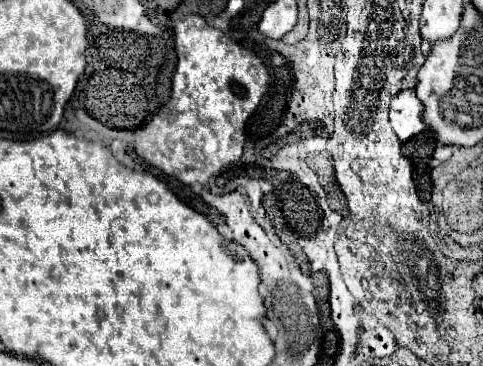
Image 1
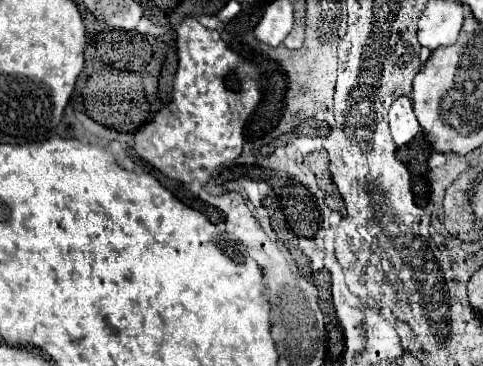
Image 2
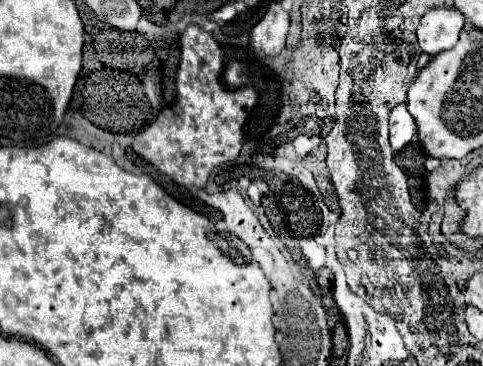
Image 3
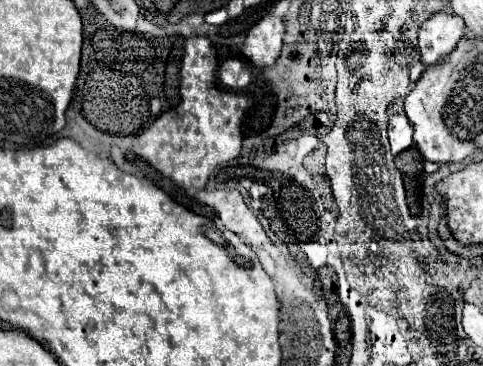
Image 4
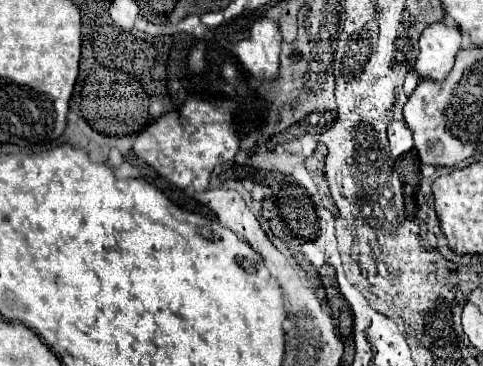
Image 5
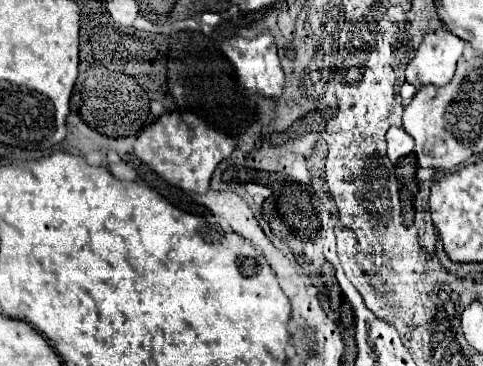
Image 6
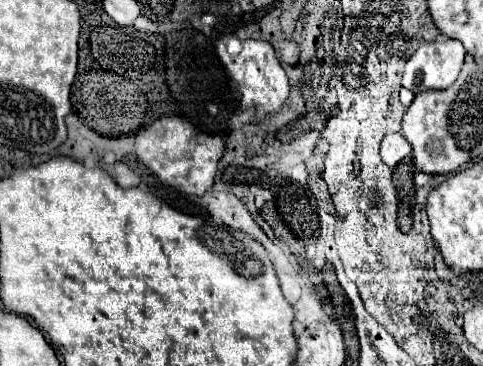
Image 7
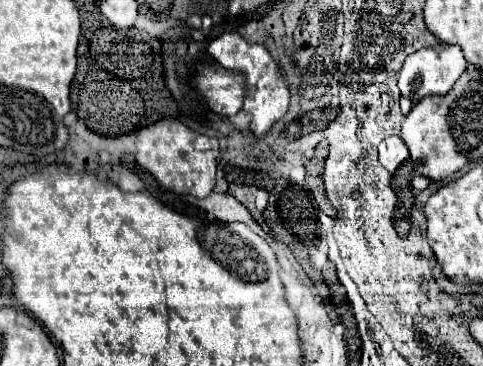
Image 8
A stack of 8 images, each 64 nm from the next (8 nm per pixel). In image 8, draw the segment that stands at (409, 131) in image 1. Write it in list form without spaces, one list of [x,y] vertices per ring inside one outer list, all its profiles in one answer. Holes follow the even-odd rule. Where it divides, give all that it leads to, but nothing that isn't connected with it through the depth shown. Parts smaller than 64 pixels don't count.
[[[388,136],[380,142],[380,162],[388,172],[394,172],[408,158],[408,148],[400,136]]]

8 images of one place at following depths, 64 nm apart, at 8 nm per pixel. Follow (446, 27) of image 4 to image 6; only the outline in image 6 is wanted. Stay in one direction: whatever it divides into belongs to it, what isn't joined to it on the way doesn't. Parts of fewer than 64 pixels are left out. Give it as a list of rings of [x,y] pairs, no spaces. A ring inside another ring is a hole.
[[[440,28],[436,32],[428,32],[422,44],[418,46],[416,56],[406,68],[406,82],[414,84],[416,88],[424,84],[444,86],[452,80],[456,62],[462,56],[464,40],[456,34]]]

